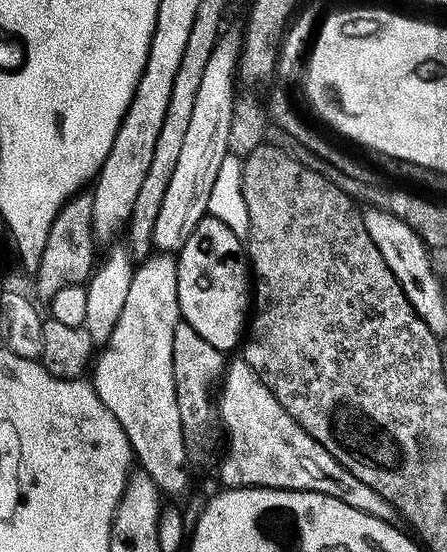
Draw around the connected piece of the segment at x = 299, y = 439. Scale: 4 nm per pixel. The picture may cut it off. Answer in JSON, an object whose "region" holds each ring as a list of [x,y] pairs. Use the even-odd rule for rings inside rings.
{"region":[[[241,358],[231,359],[227,363],[226,370],[222,374],[220,389],[222,393],[217,393],[216,407],[218,419],[224,429],[224,444],[226,440],[226,453],[222,456],[222,461],[218,464],[218,476],[223,480],[226,488],[287,488],[293,492],[319,492],[328,494],[332,498],[340,498],[344,506],[353,506],[355,510],[364,510],[364,514],[372,514],[372,518],[393,521],[396,513],[394,507],[384,499],[368,482],[360,482],[354,472],[350,472],[320,442],[313,440],[303,428],[298,425],[280,406],[280,402],[272,394],[268,386],[248,366],[248,362]]]}

